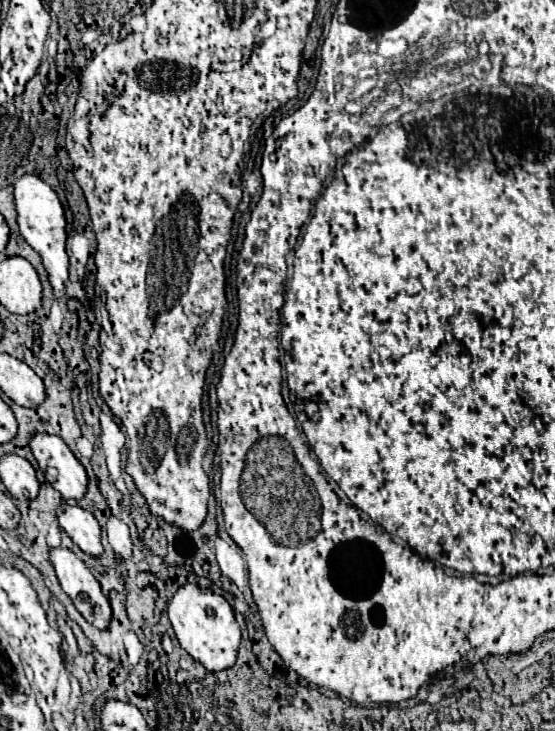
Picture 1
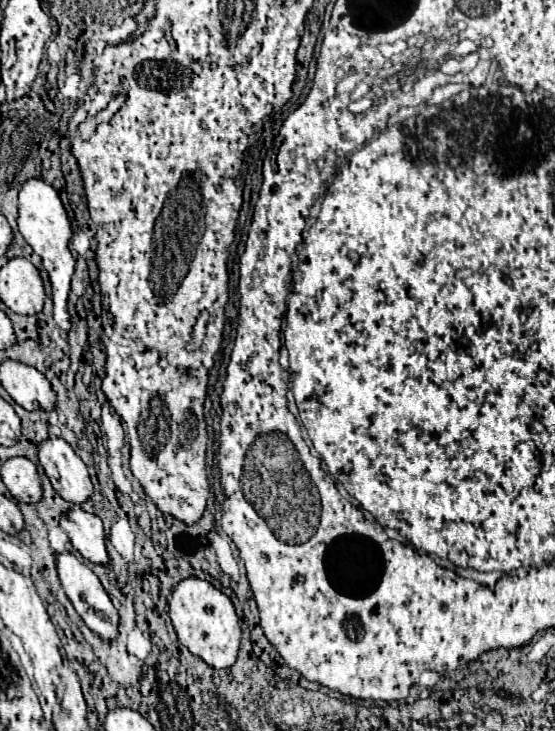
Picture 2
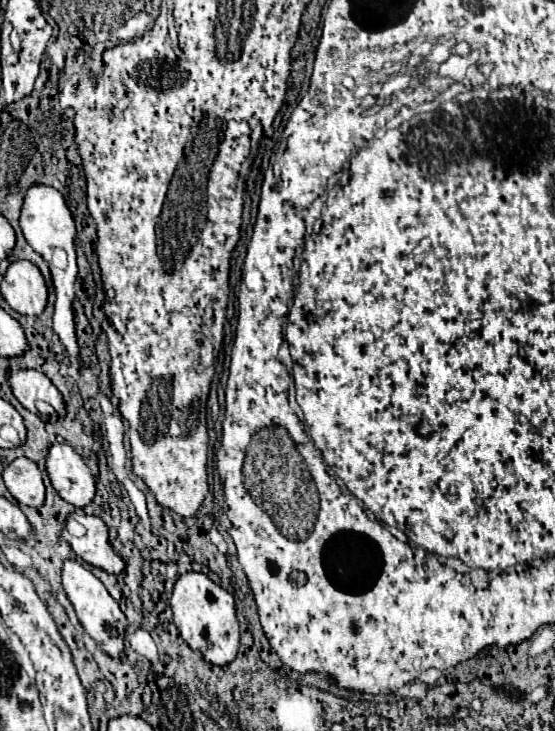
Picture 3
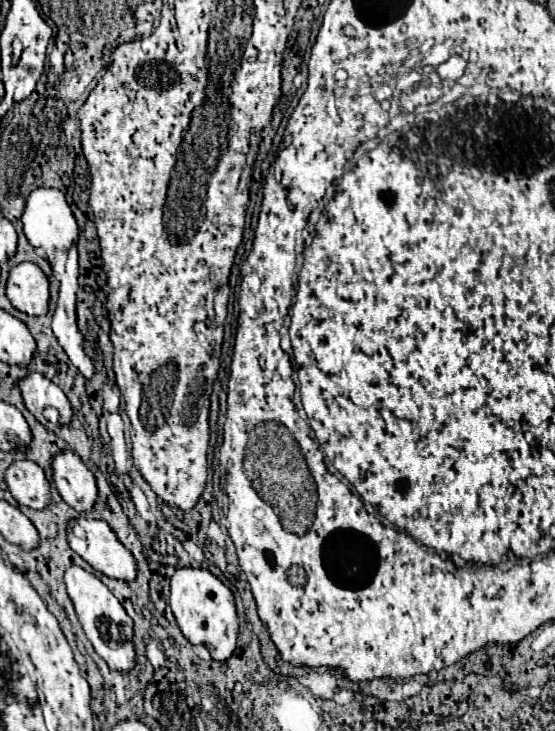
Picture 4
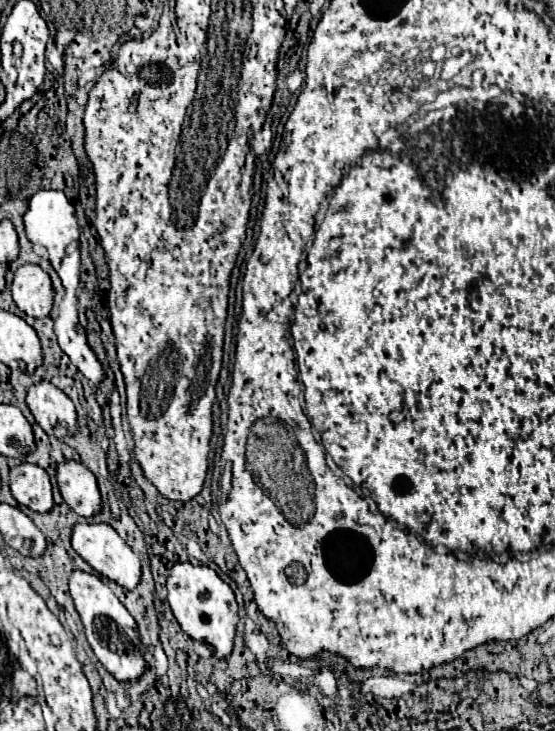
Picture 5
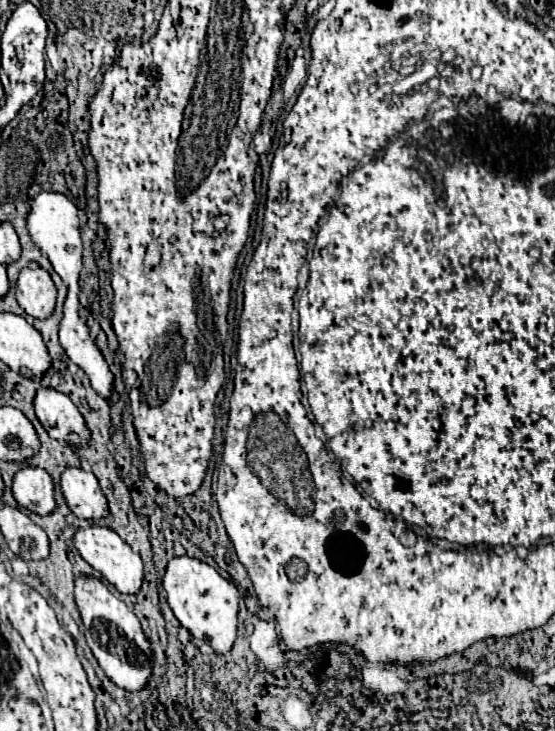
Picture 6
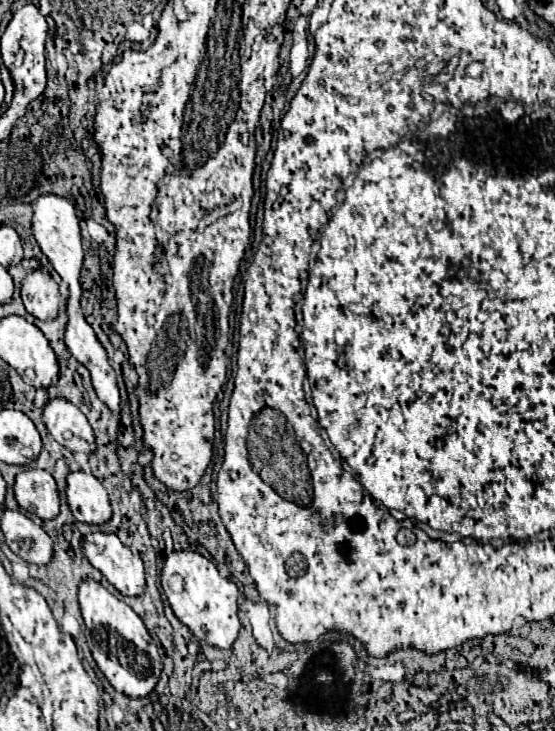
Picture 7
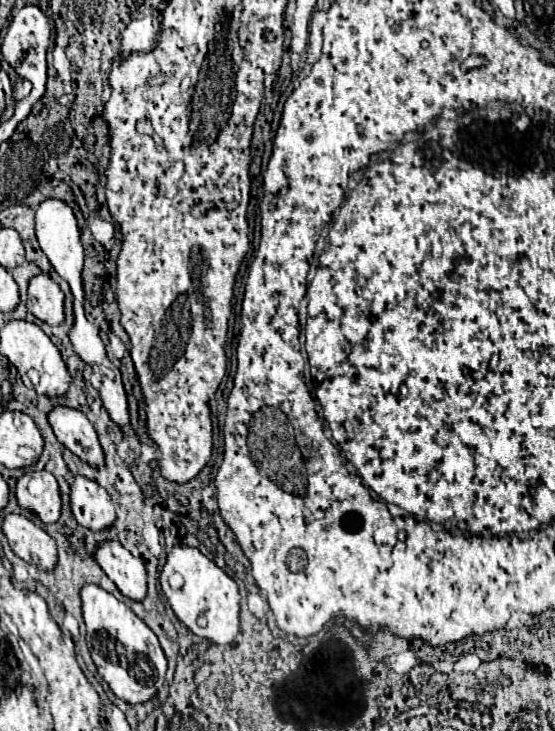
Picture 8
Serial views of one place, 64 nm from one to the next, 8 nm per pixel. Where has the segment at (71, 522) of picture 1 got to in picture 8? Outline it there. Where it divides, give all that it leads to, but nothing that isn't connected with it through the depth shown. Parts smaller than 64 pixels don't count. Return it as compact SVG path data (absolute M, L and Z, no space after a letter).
M102 542L94 558L124 596L138 602L146 598L146 568L120 542Z

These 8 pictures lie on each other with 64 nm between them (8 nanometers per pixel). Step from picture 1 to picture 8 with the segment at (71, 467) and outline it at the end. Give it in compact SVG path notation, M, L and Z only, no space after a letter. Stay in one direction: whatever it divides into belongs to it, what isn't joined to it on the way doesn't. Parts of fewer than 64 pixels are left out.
M76 476L70 490L70 506L80 526L92 532L106 530L114 524L116 512L108 492L94 480Z

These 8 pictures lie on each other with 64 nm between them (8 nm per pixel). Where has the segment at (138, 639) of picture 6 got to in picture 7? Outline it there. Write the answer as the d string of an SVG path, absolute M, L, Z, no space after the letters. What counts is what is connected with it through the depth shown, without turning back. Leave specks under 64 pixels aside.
M86 580L80 584L78 600L82 618L86 622L86 640L100 672L108 678L116 692L122 692L130 698L148 696L158 684L162 672L162 658L158 654L154 638L146 630L140 616L94 580Z

